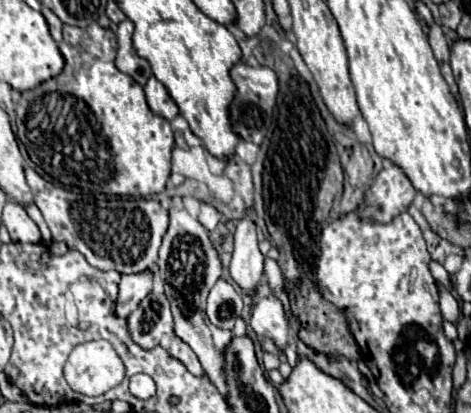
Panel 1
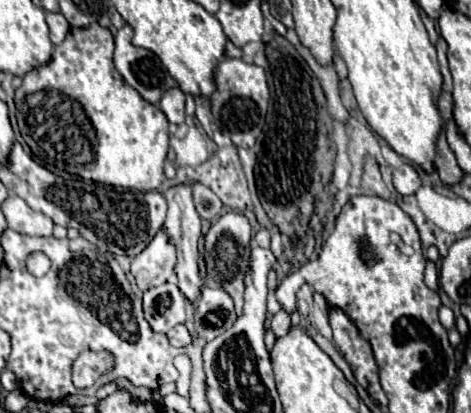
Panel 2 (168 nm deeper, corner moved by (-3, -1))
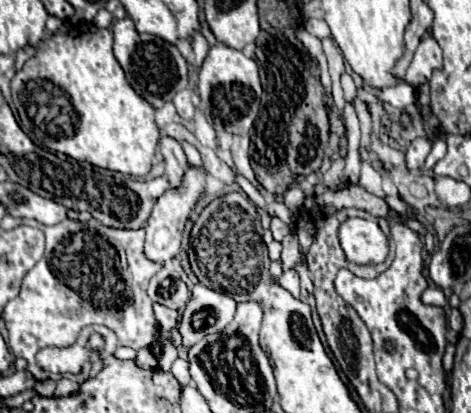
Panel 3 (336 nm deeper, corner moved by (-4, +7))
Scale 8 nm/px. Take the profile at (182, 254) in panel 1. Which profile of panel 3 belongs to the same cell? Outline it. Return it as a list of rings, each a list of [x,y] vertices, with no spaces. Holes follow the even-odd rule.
[[[162,134],[162,138],[160,138],[160,148],[164,154],[164,162],[166,162],[166,178],[172,188],[180,188],[182,180],[184,180],[184,168],[188,166],[186,154],[184,154],[182,146],[166,134]]]

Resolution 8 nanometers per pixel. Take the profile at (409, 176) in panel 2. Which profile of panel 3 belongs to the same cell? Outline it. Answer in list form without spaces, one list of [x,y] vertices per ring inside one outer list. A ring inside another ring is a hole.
[[[416,138],[410,148],[406,150],[406,166],[410,172],[418,172],[424,166],[424,160],[432,148],[432,142],[428,138]]]

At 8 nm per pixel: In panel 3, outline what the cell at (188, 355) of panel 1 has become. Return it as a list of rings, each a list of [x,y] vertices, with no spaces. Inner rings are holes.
[[[154,304],[154,314],[156,314],[160,326],[162,326],[166,332],[172,332],[172,330],[176,328],[178,320],[180,320],[180,316],[178,316],[176,310],[170,310],[170,308],[160,306],[160,304]]]

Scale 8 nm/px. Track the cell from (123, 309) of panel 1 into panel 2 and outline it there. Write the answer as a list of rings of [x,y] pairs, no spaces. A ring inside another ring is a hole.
[[[161,228],[149,242],[149,246],[133,258],[131,272],[137,280],[137,286],[141,290],[147,290],[171,280],[175,264],[177,264],[175,246],[165,228]]]

